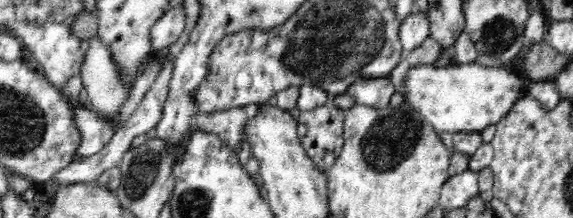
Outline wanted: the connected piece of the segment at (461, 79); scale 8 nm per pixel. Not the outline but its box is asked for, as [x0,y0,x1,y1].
[405,63,527,134]

